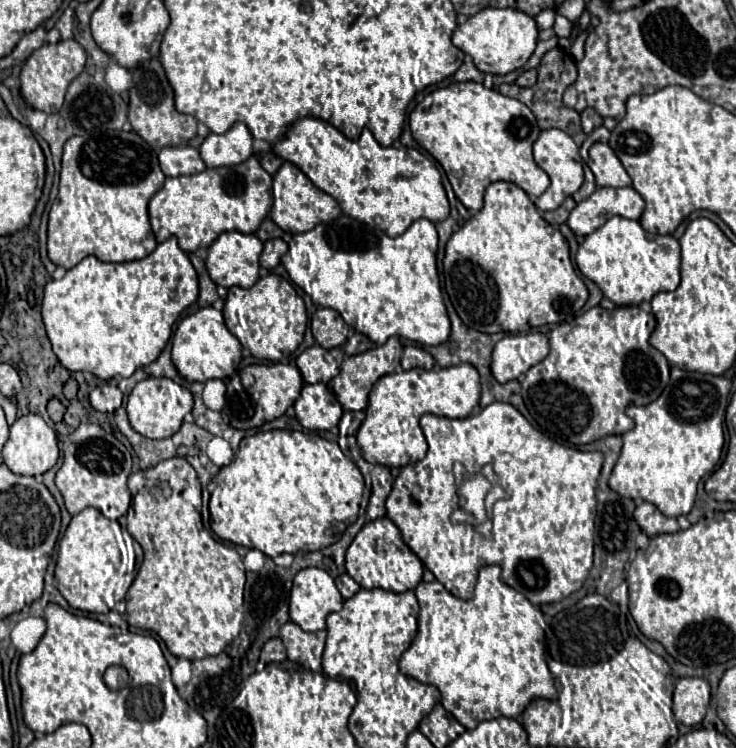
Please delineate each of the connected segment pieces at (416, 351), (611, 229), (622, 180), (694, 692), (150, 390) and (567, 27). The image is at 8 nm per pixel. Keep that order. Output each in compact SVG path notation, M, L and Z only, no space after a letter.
M407 347L401 357L401 367L403 369L413 369L413 367L423 367L423 369L433 369L435 359L421 347Z
M611 217L603 227L585 237L577 251L579 271L597 283L607 299L617 305L651 301L659 291L675 291L679 285L681 247L673 235L651 235L637 221Z
M595 143L589 149L589 163L595 175L597 187L627 187L631 185L631 177L623 169L621 161L613 153L607 143Z
M683 677L673 691L673 713L683 725L697 725L703 721L709 707L709 683L699 677Z
M147 377L139 381L127 399L127 415L131 427L149 439L167 439L175 435L183 425L183 417L191 413L191 409L193 409L191 391L167 377Z
M557 15L553 29L555 29L557 37L565 37L565 39L569 39L569 37L571 37L571 29L573 29L573 25L571 25L571 21L565 19L563 15Z

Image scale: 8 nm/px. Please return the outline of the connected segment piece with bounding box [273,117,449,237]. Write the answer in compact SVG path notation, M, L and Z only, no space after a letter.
M307 117L307 119L299 119L297 123L293 123L285 131L283 139L279 139L273 145L273 151L277 157L297 165L321 191L331 195L349 217L359 219L375 229L381 229L389 237L401 235L413 221L421 217L433 223L449 217L449 201L443 189L443 183L441 183L441 173L435 167L435 163L423 153L419 153L417 149L379 145L369 129L365 129L357 141L349 141L331 123L325 123L323 119Z

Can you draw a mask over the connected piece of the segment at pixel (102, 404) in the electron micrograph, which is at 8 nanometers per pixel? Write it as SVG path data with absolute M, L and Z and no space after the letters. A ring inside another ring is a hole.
M103 383L95 387L89 395L91 405L101 413L113 413L117 407L121 407L121 399L123 399L123 393L119 391L117 385L111 385L111 383Z

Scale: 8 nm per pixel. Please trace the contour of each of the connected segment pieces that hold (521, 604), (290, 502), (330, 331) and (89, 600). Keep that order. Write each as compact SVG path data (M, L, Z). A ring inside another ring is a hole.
M485 565L479 569L475 595L471 601L455 599L439 581L421 581L415 595L421 607L419 631L409 649L401 655L399 671L415 677L421 683L435 685L441 691L443 707L465 729L473 729L481 721L497 717L519 719L533 699L557 699L557 689L547 659L551 659L551 643L559 643L559 640L543 618L541 609L501 581L499 565Z
M273 429L273 431L258 431L255 435L249 435L241 441L239 451L235 455L235 459L223 467L219 471L219 475L215 477L215 489L211 493L209 499L209 511L211 511L211 529L225 541L231 541L235 545L243 545L243 547L253 547L263 551L269 557L277 557L281 553L299 553L299 551L319 551L325 549L333 543L337 543L343 535L343 531L347 529L347 525L355 523L355 519L363 514L368 506L370 498L370 489L365 485L361 471L357 469L357 465L353 460L341 453L337 443L331 443L323 437L319 437L317 433L307 433L307 431L283 431L283 429Z
M319 307L311 317L311 331L321 347L333 349L333 347L341 347L347 341L349 327L337 311Z
M87 507L71 519L59 541L55 567L57 589L71 607L87 613L109 613L125 598L143 560L143 550L137 541L130 544L125 540L124 528L118 520L103 517L93 507Z

